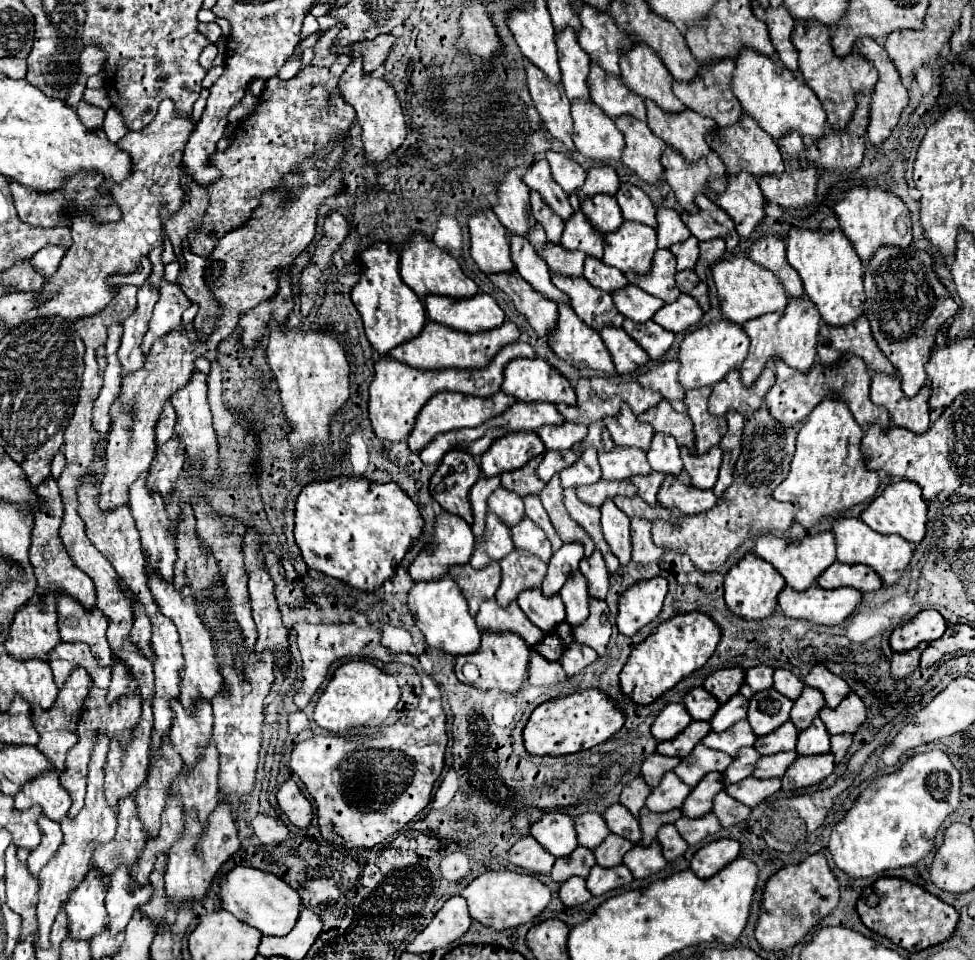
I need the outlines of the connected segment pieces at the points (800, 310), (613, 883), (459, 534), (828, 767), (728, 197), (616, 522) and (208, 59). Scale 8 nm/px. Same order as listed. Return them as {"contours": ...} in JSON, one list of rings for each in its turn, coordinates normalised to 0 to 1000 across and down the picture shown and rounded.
{"contours":[[[[809,310],[803,325],[783,327],[781,331],[772,331],[762,338],[762,344],[770,352],[768,369],[764,377],[760,379],[760,396],[764,402],[770,402],[772,396],[781,390],[781,383],[791,371],[801,371],[803,377],[807,377],[811,383],[817,383],[822,388],[828,388],[834,381],[836,375],[836,360],[838,360],[838,348],[842,342],[842,327],[838,327],[838,321],[830,310]]],[[[641,900],[629,902],[629,904],[616,904],[616,902],[608,902],[604,913],[602,913],[602,925],[608,933],[616,933],[625,927],[643,923],[649,919],[647,908],[641,904]]],[[[454,533],[446,540],[446,548],[444,548],[444,558],[446,558],[446,569],[442,573],[432,573],[432,577],[419,588],[419,598],[426,606],[430,604],[446,604],[452,602],[454,598],[461,596],[463,590],[469,588],[479,588],[483,577],[485,577],[485,569],[487,569],[487,558],[483,554],[483,548],[475,542],[469,540],[461,533]]],[[[834,785],[834,788],[817,788],[815,794],[803,806],[803,823],[811,825],[817,821],[828,821],[844,815],[856,800],[854,785]]],[[[764,177],[756,181],[746,181],[746,196],[739,202],[725,202],[733,213],[737,213],[748,227],[754,231],[754,240],[760,248],[768,248],[774,235],[785,227],[783,202],[776,185]]],[[[621,521],[616,527],[616,550],[623,567],[627,569],[627,575],[635,581],[637,590],[645,588],[647,583],[645,540],[627,521]]],[[[214,46],[214,48],[206,54],[206,58],[204,58],[204,67],[206,67],[210,73],[214,73],[216,67],[218,67],[218,63],[221,63],[221,58],[223,58],[223,48],[221,48],[221,46]]]]}

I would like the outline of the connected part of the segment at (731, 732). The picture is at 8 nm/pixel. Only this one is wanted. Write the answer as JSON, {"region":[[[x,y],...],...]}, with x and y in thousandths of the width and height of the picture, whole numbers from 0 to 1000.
{"region":[[[762,750],[762,752],[754,752],[744,763],[727,763],[719,771],[719,775],[723,775],[725,779],[731,779],[731,781],[739,781],[739,783],[744,783],[748,788],[754,788],[760,777],[772,777],[774,769],[776,767],[772,765],[768,752]]]}

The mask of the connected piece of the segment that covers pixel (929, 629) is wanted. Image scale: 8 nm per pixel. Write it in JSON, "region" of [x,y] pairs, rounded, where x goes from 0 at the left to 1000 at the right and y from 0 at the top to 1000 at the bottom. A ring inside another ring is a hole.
{"region":[[[945,635],[934,646],[922,650],[912,665],[912,673],[918,679],[928,679],[941,673],[943,669],[957,669],[967,663],[971,648],[961,635]]]}

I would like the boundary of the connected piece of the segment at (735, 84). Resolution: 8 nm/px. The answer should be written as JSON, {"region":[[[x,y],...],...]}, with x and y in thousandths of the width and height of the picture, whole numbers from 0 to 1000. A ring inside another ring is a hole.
{"region":[[[762,50],[754,63],[754,77],[750,83],[750,94],[754,102],[760,106],[762,117],[778,127],[778,131],[799,146],[809,135],[817,135],[822,142],[830,142],[830,146],[838,146],[846,140],[846,115],[836,100],[836,96],[803,69],[803,65],[793,58],[785,58],[776,52]]]}

